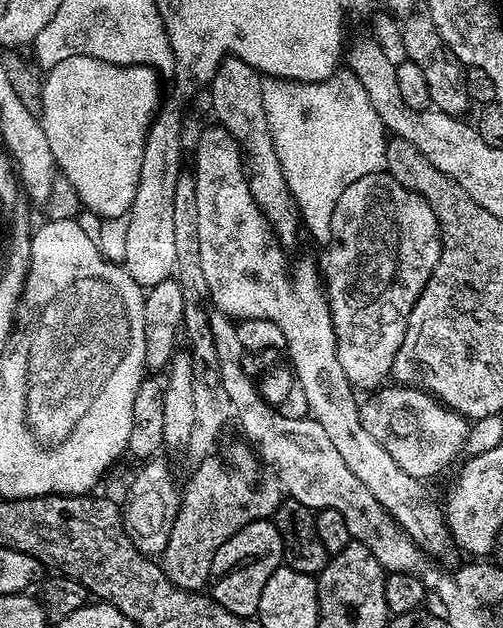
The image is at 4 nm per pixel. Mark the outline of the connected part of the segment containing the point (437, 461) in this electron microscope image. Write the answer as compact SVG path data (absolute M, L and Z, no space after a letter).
M389 384L366 398L358 407L363 428L390 453L395 464L407 475L429 480L464 451L470 428L468 419L425 391Z

